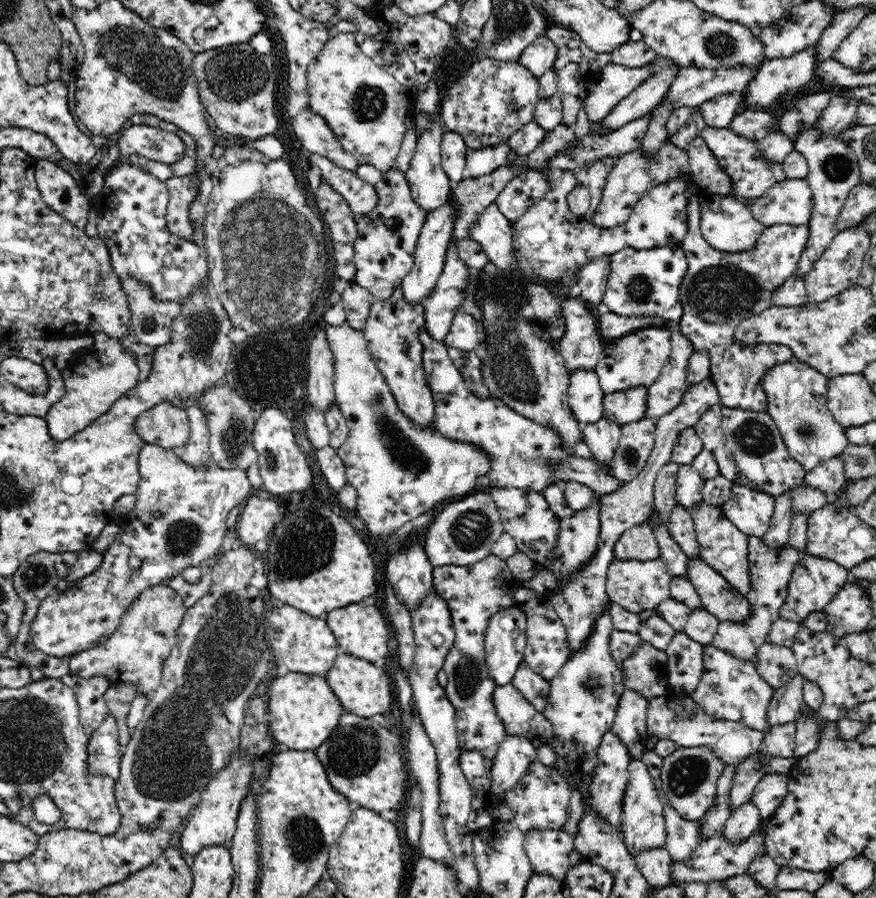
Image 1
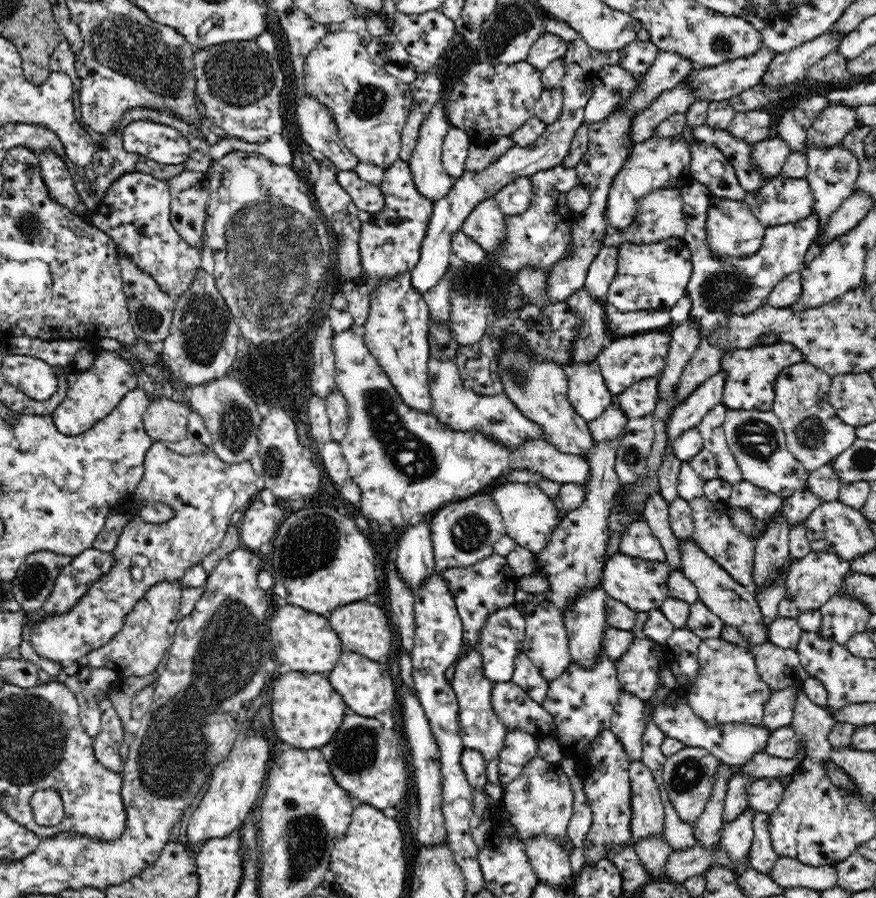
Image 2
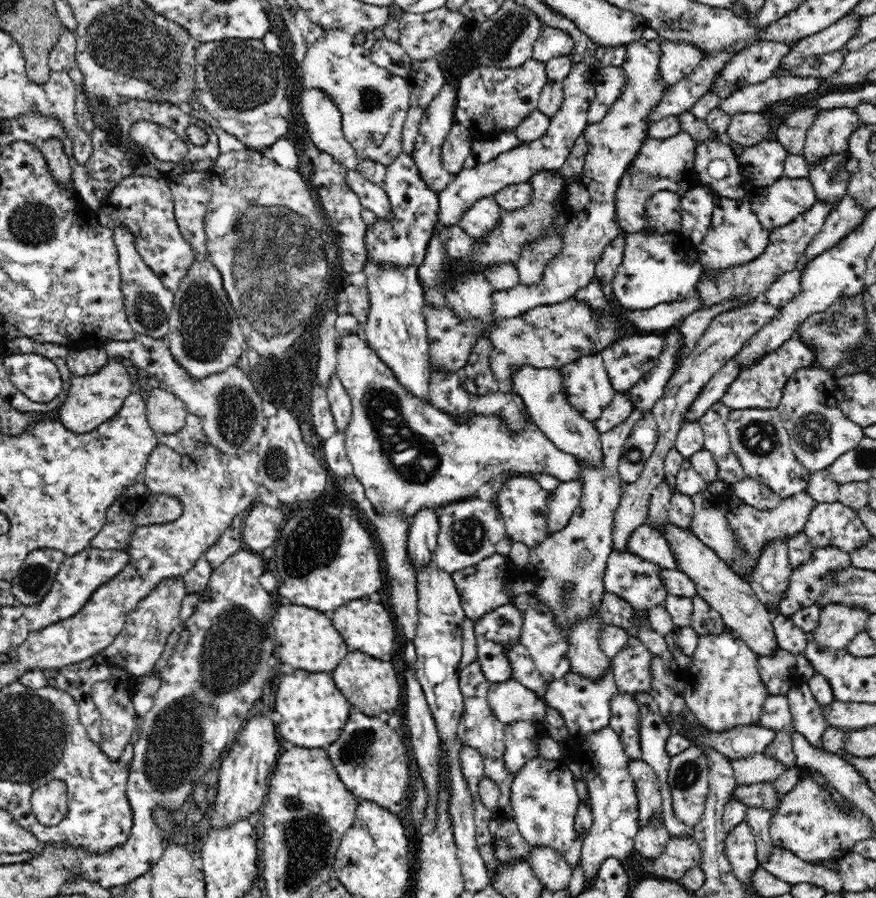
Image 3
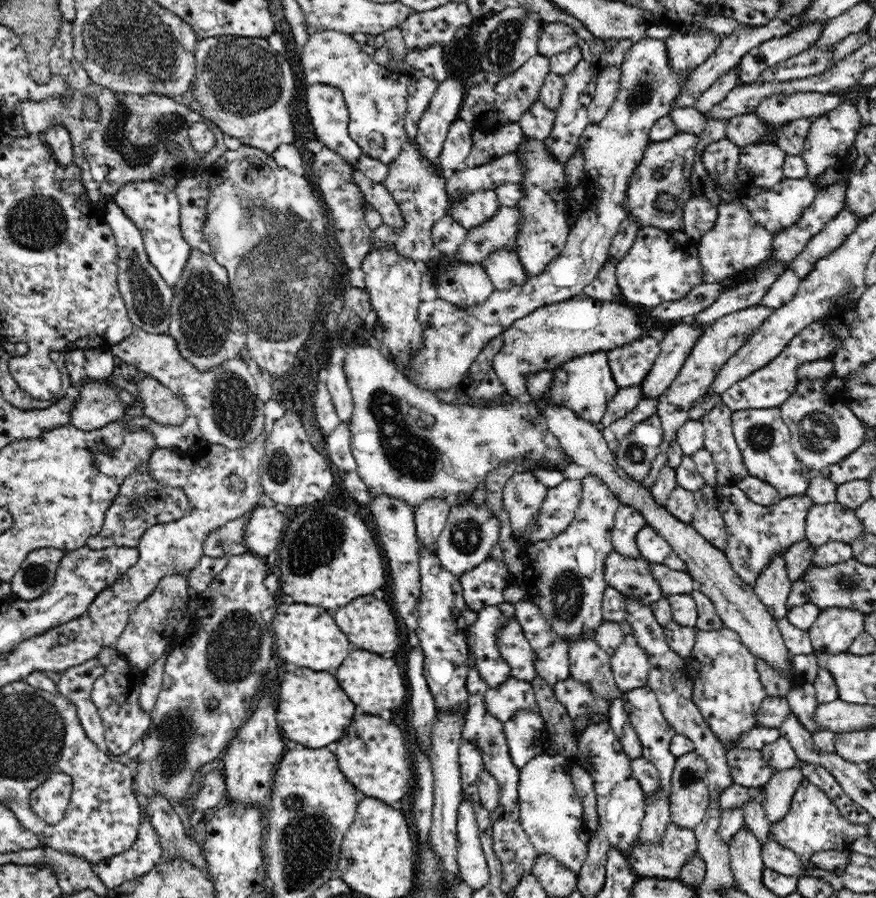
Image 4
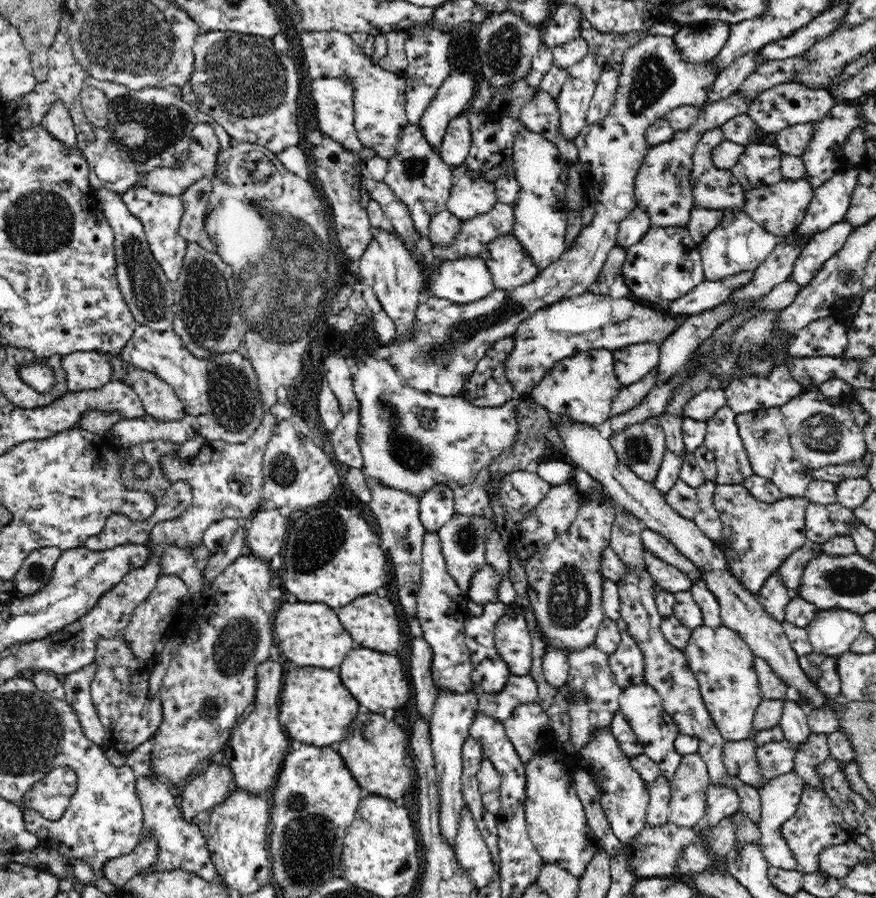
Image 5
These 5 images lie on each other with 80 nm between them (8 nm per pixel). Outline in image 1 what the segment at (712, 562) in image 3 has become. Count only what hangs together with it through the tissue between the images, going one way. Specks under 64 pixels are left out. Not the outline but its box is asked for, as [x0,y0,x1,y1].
[686,556,751,623]

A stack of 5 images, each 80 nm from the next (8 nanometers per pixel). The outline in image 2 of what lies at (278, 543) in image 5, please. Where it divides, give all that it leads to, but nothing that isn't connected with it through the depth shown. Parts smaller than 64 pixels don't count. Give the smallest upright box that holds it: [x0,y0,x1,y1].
[239,498,285,549]

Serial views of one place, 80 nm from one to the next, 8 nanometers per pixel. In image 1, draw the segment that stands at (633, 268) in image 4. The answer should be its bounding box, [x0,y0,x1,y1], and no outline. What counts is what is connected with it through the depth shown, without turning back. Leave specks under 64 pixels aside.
[603,243,687,316]

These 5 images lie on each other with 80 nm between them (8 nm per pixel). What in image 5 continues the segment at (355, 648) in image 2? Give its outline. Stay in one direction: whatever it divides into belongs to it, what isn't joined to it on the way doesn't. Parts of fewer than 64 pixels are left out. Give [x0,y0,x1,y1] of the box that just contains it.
[336,593,400,653]

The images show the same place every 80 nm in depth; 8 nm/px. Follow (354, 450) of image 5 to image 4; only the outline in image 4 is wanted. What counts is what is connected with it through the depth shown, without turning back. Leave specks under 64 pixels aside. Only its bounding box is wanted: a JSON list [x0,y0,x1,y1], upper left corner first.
[326,422,356,474]

